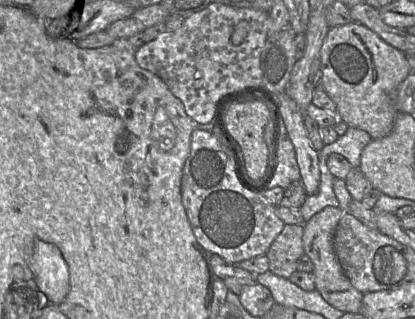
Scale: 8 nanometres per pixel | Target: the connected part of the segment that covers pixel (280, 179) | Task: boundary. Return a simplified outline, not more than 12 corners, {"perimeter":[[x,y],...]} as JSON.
{"perimeter":[[283,118],[278,165],[268,188],[286,189],[301,179],[296,152]]}

